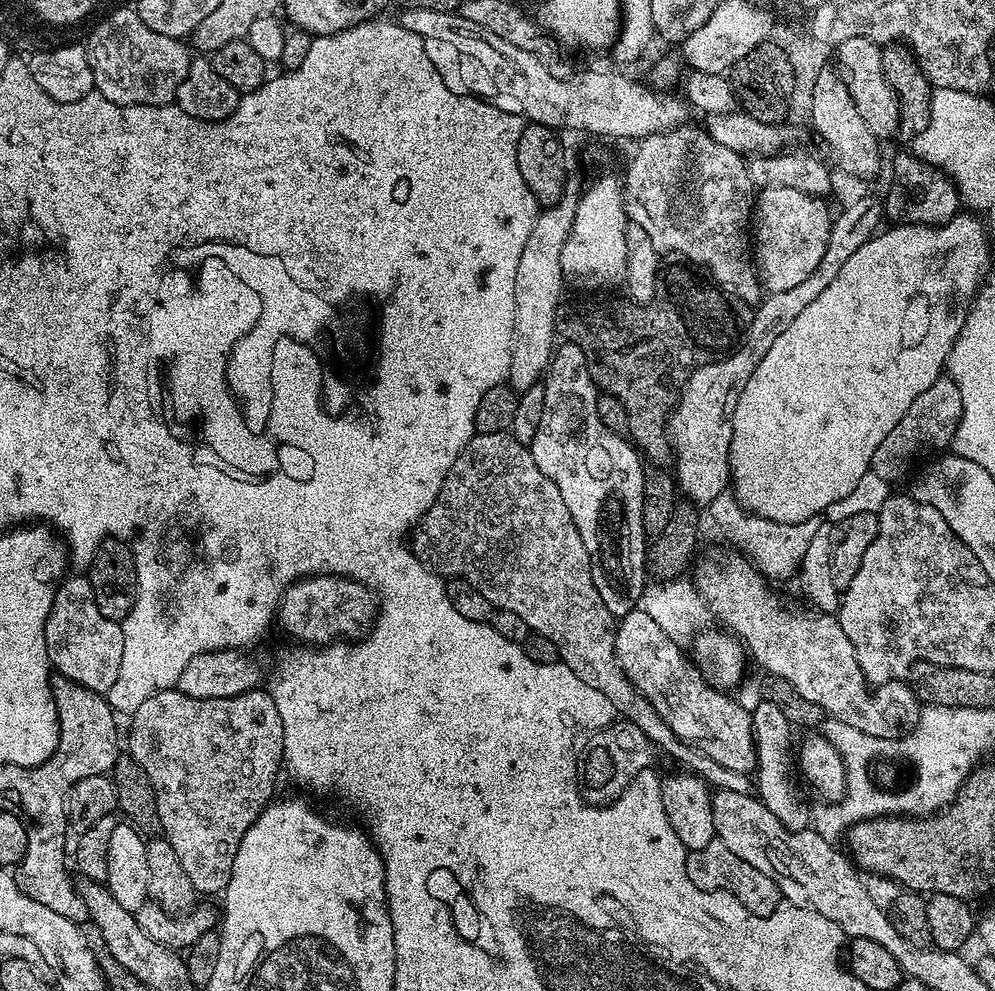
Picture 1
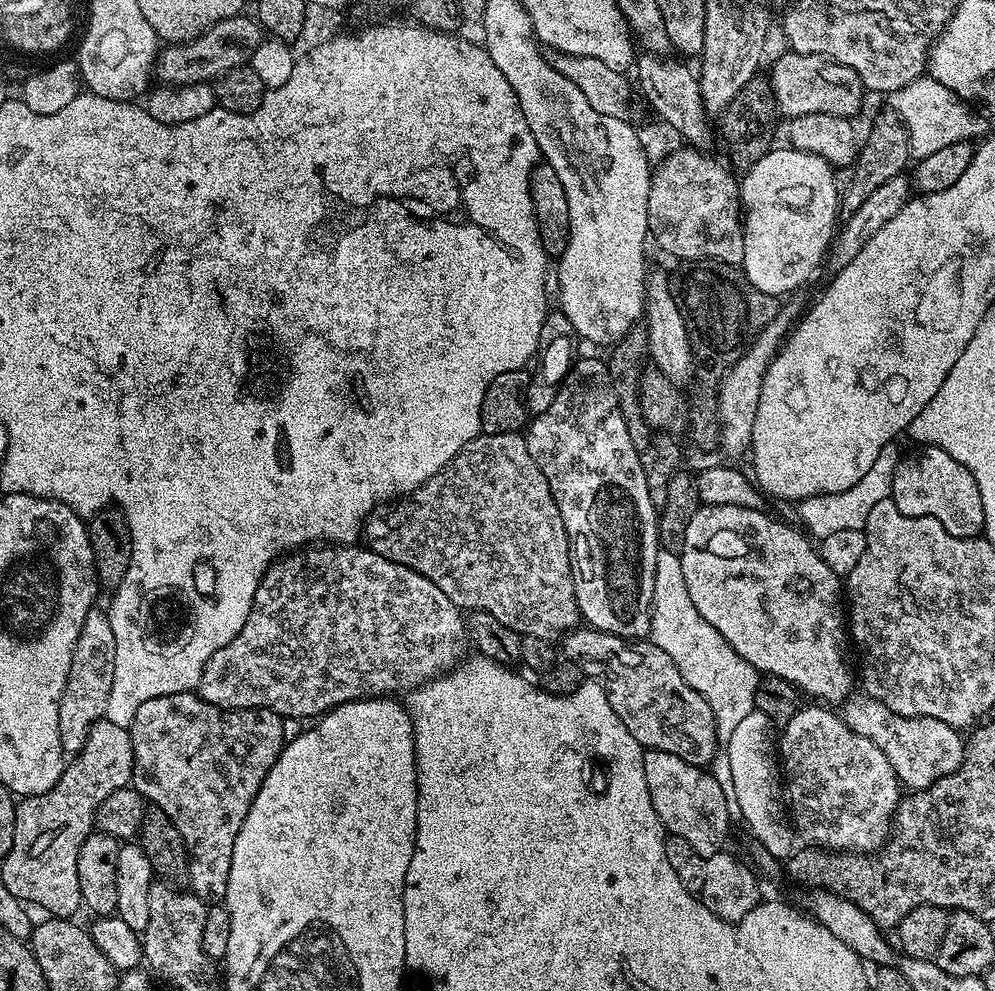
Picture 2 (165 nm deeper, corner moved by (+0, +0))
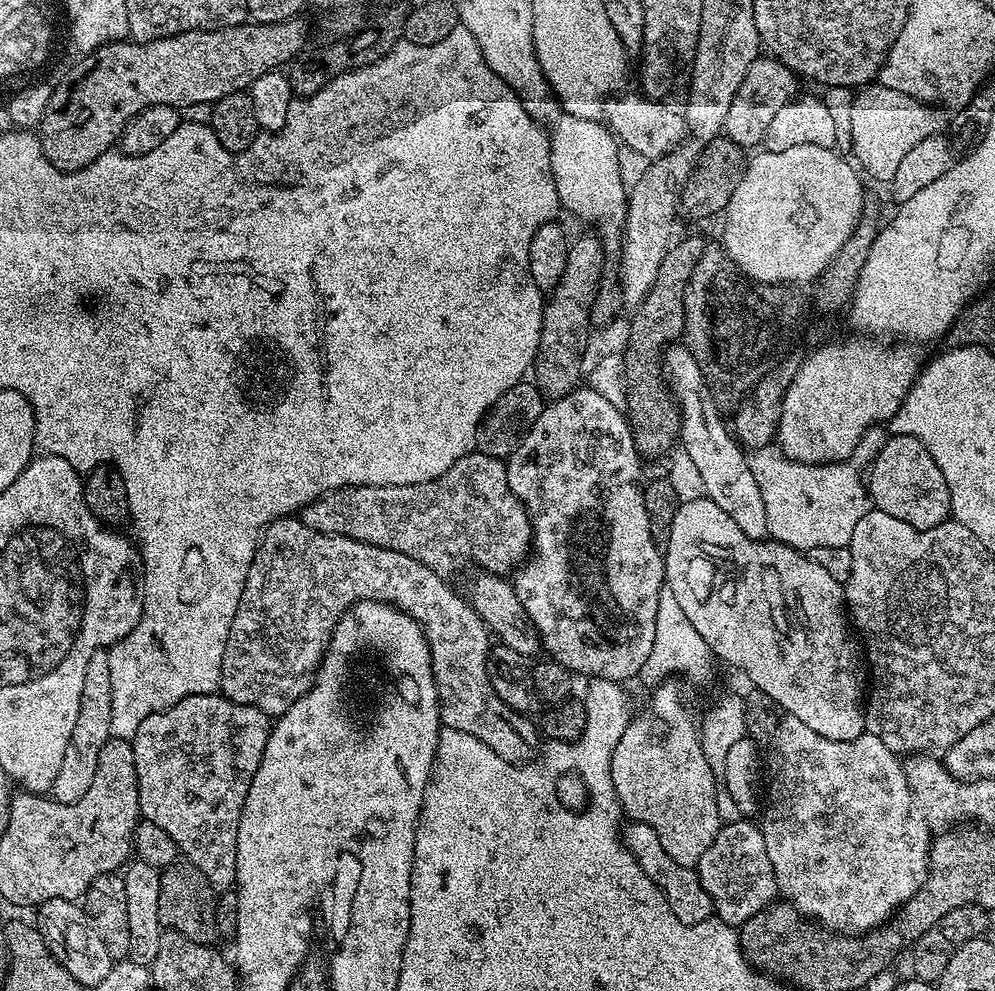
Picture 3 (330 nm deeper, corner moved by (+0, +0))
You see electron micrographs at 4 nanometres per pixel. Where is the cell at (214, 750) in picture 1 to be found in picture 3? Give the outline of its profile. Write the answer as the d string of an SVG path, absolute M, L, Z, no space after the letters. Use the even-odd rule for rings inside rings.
M207 692L187 696L161 712L142 718L142 726L138 726L131 738L141 817L154 822L154 826L162 826L174 838L179 855L204 874L217 893L227 892L235 885L238 822L273 727L273 721L262 710L229 700L223 694Z

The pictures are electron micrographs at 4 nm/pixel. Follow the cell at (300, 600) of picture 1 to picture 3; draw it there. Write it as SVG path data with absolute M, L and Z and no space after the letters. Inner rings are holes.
M299 518L275 520L273 524L263 529L260 543L256 546L256 553L252 559L252 565L242 590L240 605L234 614L234 622L230 626L226 650L222 654L219 691L227 696L229 700L262 710L270 718L283 716L285 712L290 710L290 706L294 706L294 702L298 702L298 698L305 696L308 693L308 689L312 687L314 677L323 661L324 653L328 650L328 641L332 639L332 630L340 621L341 616L352 605L359 604L361 600L378 600L385 604L396 605L401 612L408 613L408 615L420 622L420 627L423 628L425 636L428 637L428 645L432 651L432 673L436 676L437 685L445 697L452 696L452 704L456 707L456 713L453 714L451 720L454 727L460 732L474 734L474 738L486 742L486 746L490 746L490 750L494 750L494 754L498 754L503 760L508 761L509 764L522 764L531 761L537 755L535 748L536 728L528 721L531 719L527 715L516 712L510 706L506 706L506 702L502 702L502 698L498 698L488 673L488 654L490 651L490 633L488 628L484 624L484 619L477 614L471 603L465 597L463 600L448 583L449 581L445 577L439 576L434 570L430 570L430 566L426 566L406 554L398 554L398 550L386 550L382 546L367 544L365 540L355 540L349 536L337 536L334 532L319 532L310 526L306 526Z

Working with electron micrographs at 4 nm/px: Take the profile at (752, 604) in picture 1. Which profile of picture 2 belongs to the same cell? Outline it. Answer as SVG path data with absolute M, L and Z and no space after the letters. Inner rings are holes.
M852 694L843 701L842 719L854 734L870 738L890 762L901 785L908 790L928 788L938 778L950 774L964 760L965 741L951 728L947 719L938 716L903 716L890 706L867 694Z

